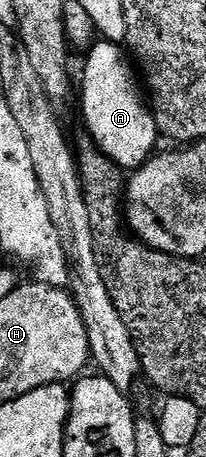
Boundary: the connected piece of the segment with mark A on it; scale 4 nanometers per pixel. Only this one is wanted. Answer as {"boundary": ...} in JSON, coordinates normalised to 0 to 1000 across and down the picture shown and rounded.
{"boundary":[[[456,92],[422,118],[432,123],[413,129],[413,166],[393,173],[408,284],[432,289],[495,335],[597,370],[689,365],[748,337],[743,319],[772,306],[772,289],[738,241],[714,232],[689,201],[684,208],[665,201],[670,175],[655,171],[650,149],[612,114],[563,94]]]}

